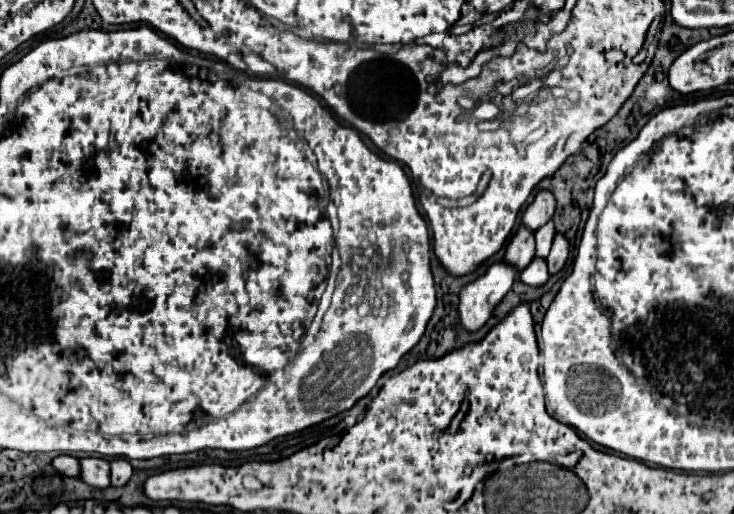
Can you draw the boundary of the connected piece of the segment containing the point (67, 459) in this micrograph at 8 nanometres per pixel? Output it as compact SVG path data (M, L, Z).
M59 455L51 461L51 465L67 477L79 477L79 461L71 455Z

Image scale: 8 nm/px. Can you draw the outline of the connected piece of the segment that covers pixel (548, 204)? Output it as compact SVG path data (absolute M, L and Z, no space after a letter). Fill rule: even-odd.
M547 189L539 191L533 199L533 203L529 203L529 207L523 213L523 223L531 229L537 231L541 225L545 225L555 213L555 195Z

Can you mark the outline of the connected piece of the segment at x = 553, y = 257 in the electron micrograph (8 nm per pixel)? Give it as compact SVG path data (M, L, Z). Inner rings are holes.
M555 233L553 247L551 247L551 253L549 253L549 257L547 257L549 273L561 271L561 267L563 267L565 261L567 261L567 255L569 255L569 241L567 241L567 237L561 235L561 233Z

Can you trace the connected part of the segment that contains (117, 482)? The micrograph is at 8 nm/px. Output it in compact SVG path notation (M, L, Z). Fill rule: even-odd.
M113 459L109 465L111 465L111 485L113 487L123 487L131 477L133 467L125 459Z

